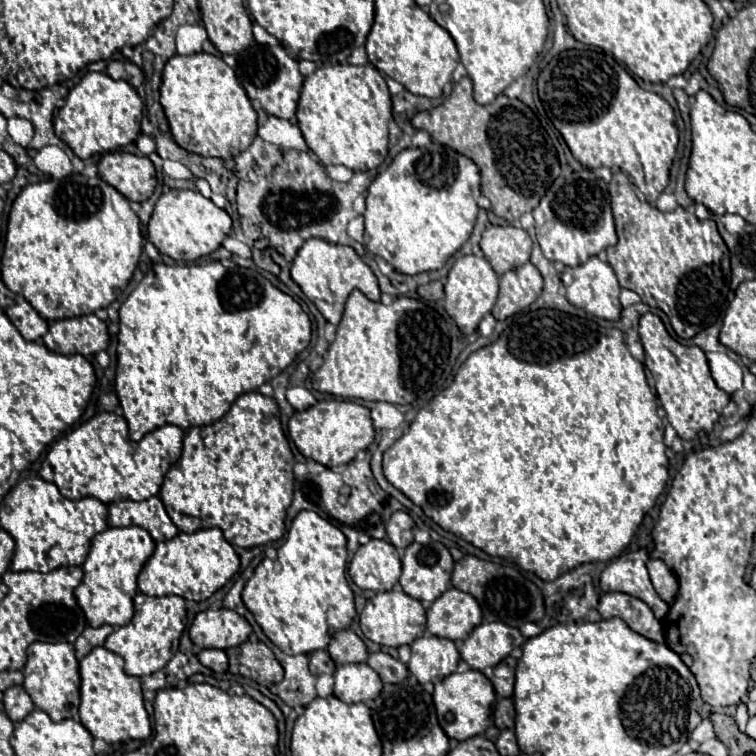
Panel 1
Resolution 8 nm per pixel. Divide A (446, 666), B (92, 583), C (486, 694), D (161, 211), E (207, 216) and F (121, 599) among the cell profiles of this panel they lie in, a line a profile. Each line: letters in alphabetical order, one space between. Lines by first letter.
A
B F
C
D E

